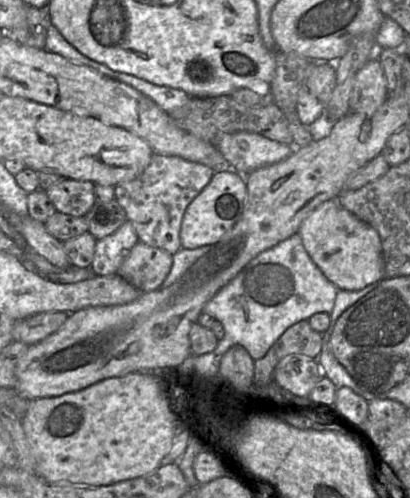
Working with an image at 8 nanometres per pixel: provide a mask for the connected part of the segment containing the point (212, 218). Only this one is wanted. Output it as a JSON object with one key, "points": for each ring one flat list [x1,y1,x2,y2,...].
{"points":[[230,169,215,172,210,182,201,190,185,210,181,229,182,248,196,249,216,244,239,220,246,199,245,176]]}

